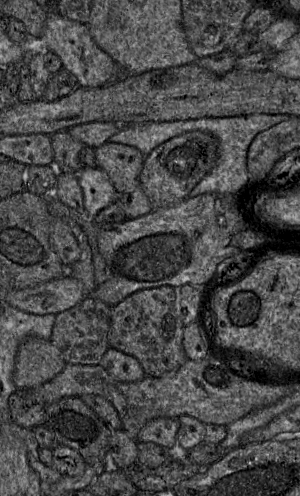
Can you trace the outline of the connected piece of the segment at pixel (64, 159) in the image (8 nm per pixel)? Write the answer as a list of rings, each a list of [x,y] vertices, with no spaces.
[[[61,130],[49,136],[54,153],[53,165],[58,173],[78,173],[83,168],[80,152],[85,145],[73,138],[67,130]]]

